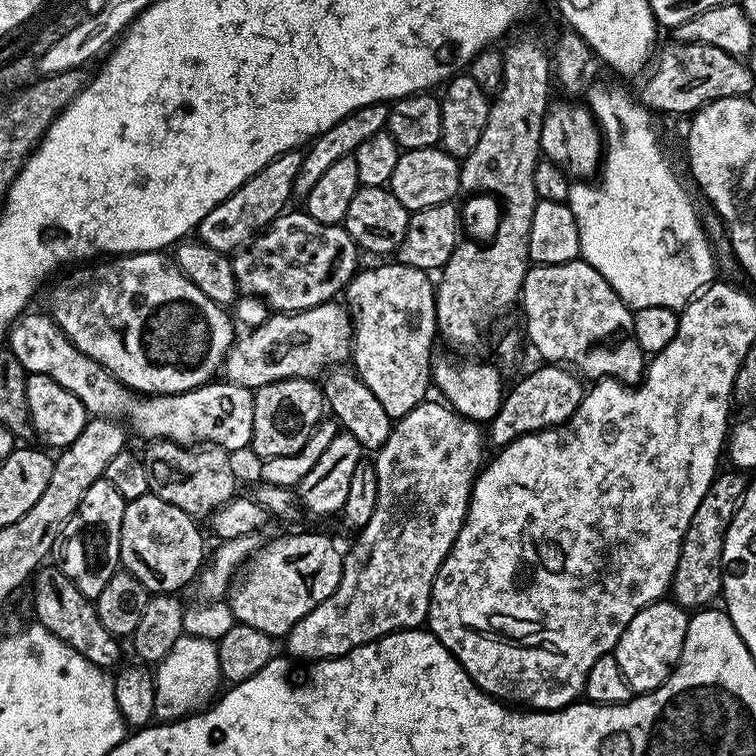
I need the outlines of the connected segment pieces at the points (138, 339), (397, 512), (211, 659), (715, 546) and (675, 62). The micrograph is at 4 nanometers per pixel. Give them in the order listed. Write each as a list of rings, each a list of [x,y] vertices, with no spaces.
[[[163,251],[134,252],[131,256],[117,256],[87,266],[76,266],[69,276],[64,276],[52,288],[48,296],[50,315],[82,350],[92,356],[112,376],[117,376],[124,385],[137,394],[173,396],[189,392],[209,383],[212,376],[221,371],[228,349],[234,339],[234,320],[223,307],[214,303],[190,278],[180,273]]]
[[[428,398],[425,399],[424,403],[414,406],[414,410],[410,410],[410,414],[406,414],[403,418],[393,423],[390,430],[390,438],[386,438],[386,442],[375,453],[374,463],[378,476],[378,498],[374,506],[374,514],[371,516],[370,522],[366,522],[366,526],[359,529],[357,536],[360,537],[357,538],[356,545],[349,552],[345,551],[343,553],[344,569],[342,570],[340,581],[334,590],[334,594],[330,594],[330,598],[326,598],[326,602],[314,606],[314,610],[310,610],[310,614],[306,614],[306,618],[299,620],[288,631],[286,637],[286,643],[288,643],[287,655],[291,659],[297,662],[332,660],[335,656],[344,656],[350,650],[354,650],[363,644],[374,642],[386,634],[400,632],[404,628],[419,628],[427,621],[434,578],[438,574],[438,570],[442,566],[446,554],[454,546],[454,542],[458,538],[458,530],[462,530],[464,519],[468,513],[468,501],[472,498],[472,486],[475,484],[476,478],[480,474],[480,469],[486,460],[486,455],[484,456],[484,444],[486,445],[485,429],[477,421],[467,420],[464,416],[458,415],[455,408],[449,406],[447,403],[439,403],[435,404],[432,398]]]
[[[180,636],[178,642],[174,642],[174,650],[170,650],[170,654],[166,654],[166,658],[155,665],[154,675],[157,721],[171,722],[195,713],[217,695],[216,687],[222,684],[217,641],[208,636]]]
[[[740,470],[721,471],[710,482],[710,490],[702,494],[702,502],[698,502],[698,510],[694,510],[694,518],[690,518],[690,526],[684,535],[682,550],[678,558],[678,566],[674,570],[670,596],[675,603],[685,610],[699,610],[709,607],[712,600],[722,592],[722,550],[726,542],[726,530],[736,513],[736,507],[748,488],[749,477]]]
[[[671,43],[655,53],[654,63],[643,77],[644,85],[640,88],[638,100],[645,108],[657,113],[660,111],[694,114],[714,100],[748,96],[751,93],[752,72],[744,65],[745,61],[741,57],[726,54],[726,50],[718,50],[718,46],[709,44]]]

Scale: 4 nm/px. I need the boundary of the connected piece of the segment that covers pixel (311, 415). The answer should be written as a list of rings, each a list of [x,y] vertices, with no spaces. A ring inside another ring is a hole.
[[[286,378],[270,382],[254,392],[254,430],[250,452],[259,458],[292,456],[310,438],[325,415],[322,388],[315,379]]]

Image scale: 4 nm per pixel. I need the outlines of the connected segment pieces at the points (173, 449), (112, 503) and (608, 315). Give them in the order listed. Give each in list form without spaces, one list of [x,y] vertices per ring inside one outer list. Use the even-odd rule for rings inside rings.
[[[153,440],[147,447],[142,452],[142,459],[146,466],[146,479],[150,482],[148,491],[151,495],[162,498],[162,502],[178,506],[193,518],[208,518],[237,495],[233,457],[217,444],[189,446],[169,440]]]
[[[103,478],[96,480],[94,486],[90,486],[90,490],[82,494],[82,502],[78,502],[78,510],[74,510],[74,514],[68,519],[66,526],[62,526],[56,539],[55,567],[60,568],[62,574],[66,574],[66,578],[70,578],[70,582],[74,582],[74,586],[78,586],[78,590],[82,590],[82,594],[90,598],[102,594],[106,582],[110,582],[110,578],[114,578],[114,574],[120,568],[120,531],[125,503],[122,494],[118,494],[118,489],[110,486],[108,480]]]
[[[582,258],[568,263],[531,265],[523,279],[520,308],[524,310],[526,334],[541,361],[568,365],[592,382],[621,380],[635,386],[644,379],[646,353],[638,346],[638,338],[634,338],[633,309],[612,289],[610,282]]]

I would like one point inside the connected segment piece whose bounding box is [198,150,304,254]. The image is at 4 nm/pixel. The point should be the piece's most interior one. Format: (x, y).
(232, 224)

